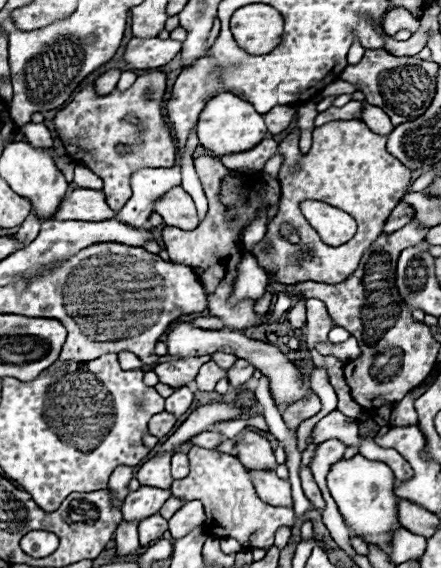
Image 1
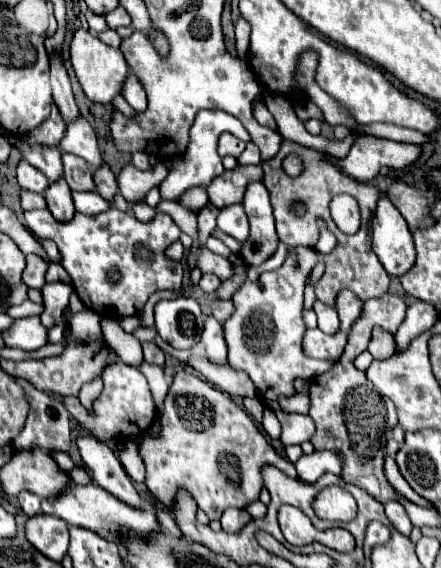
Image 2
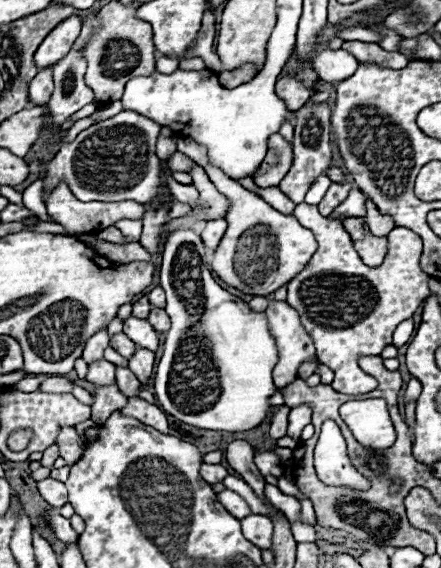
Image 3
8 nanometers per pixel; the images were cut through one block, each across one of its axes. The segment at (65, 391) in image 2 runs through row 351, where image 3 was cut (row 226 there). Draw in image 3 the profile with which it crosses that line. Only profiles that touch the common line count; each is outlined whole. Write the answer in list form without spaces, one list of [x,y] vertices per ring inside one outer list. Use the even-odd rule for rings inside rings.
[[[60,182],[56,186],[54,192],[50,192],[50,196],[46,198],[46,208],[48,208],[48,214],[52,218],[52,222],[58,222],[66,228],[66,232],[70,234],[84,234],[84,232],[100,232],[112,224],[116,224],[118,220],[122,218],[130,218],[130,220],[136,220],[136,218],[142,218],[144,214],[144,206],[142,204],[136,204],[132,200],[122,200],[122,202],[80,202],[76,200],[76,196],[68,190],[66,182]]]

